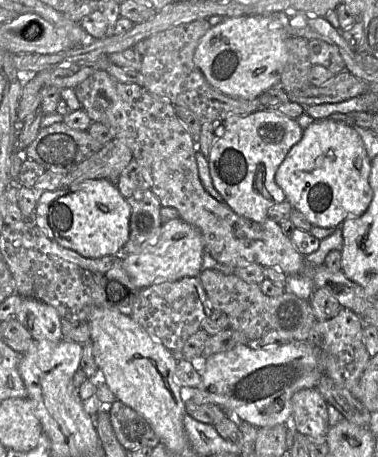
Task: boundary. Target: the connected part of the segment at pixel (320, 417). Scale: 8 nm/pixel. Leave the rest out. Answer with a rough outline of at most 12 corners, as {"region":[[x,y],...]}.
{"region":[[316,388],[292,396],[291,425],[310,437],[329,429],[327,402]]}

